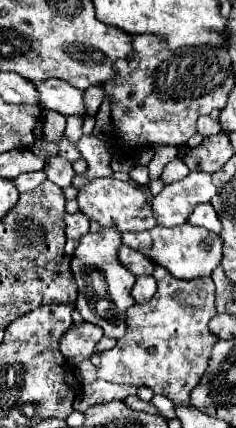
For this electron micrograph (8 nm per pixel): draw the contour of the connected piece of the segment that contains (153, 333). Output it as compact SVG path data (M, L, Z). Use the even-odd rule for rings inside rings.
M162 266L154 268L153 277L157 281L157 293L152 302L148 304L136 304L126 312L128 332L118 340L118 344L112 350L106 350L100 354L102 362L96 368L96 376L106 382L114 384L130 384L130 386L148 386L154 390L154 394L168 396L172 402L178 404L190 404L190 390L198 384L200 376L208 368L208 358L212 352L212 346L218 342L216 336L208 332L208 322L212 316L216 316L214 306L214 282L212 278L198 278L198 280L178 280Z

